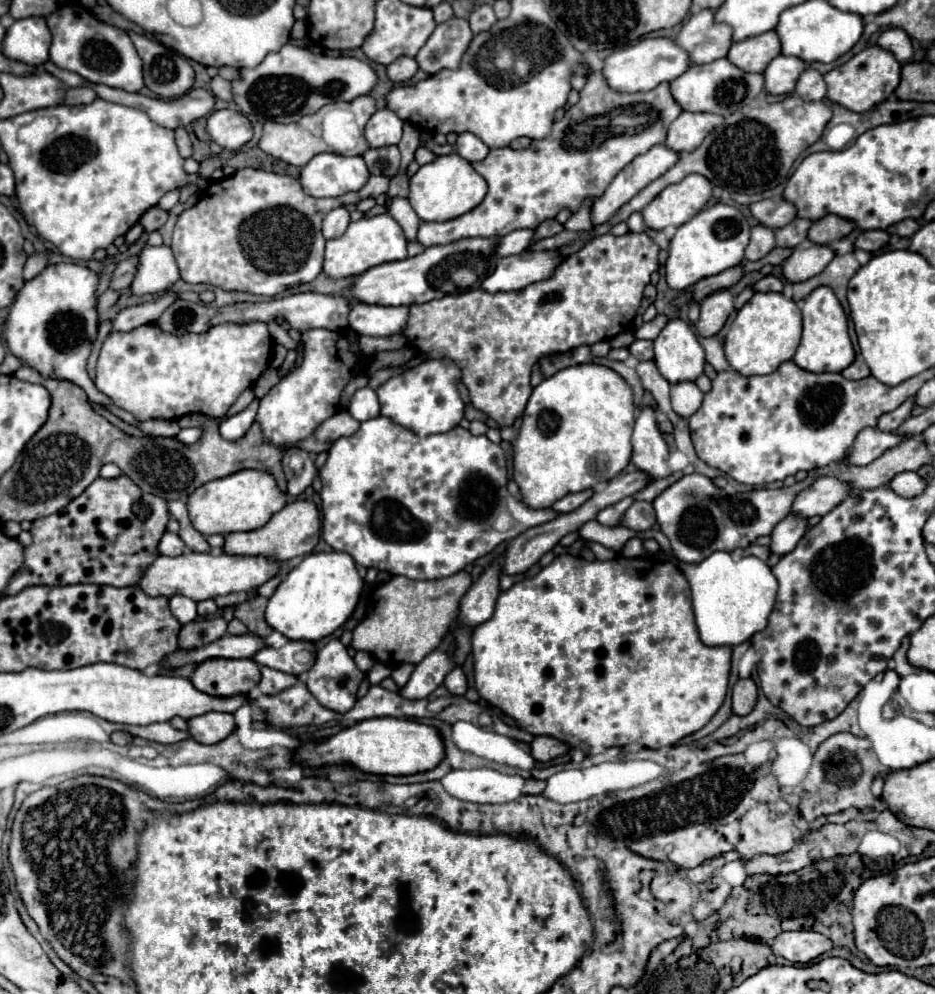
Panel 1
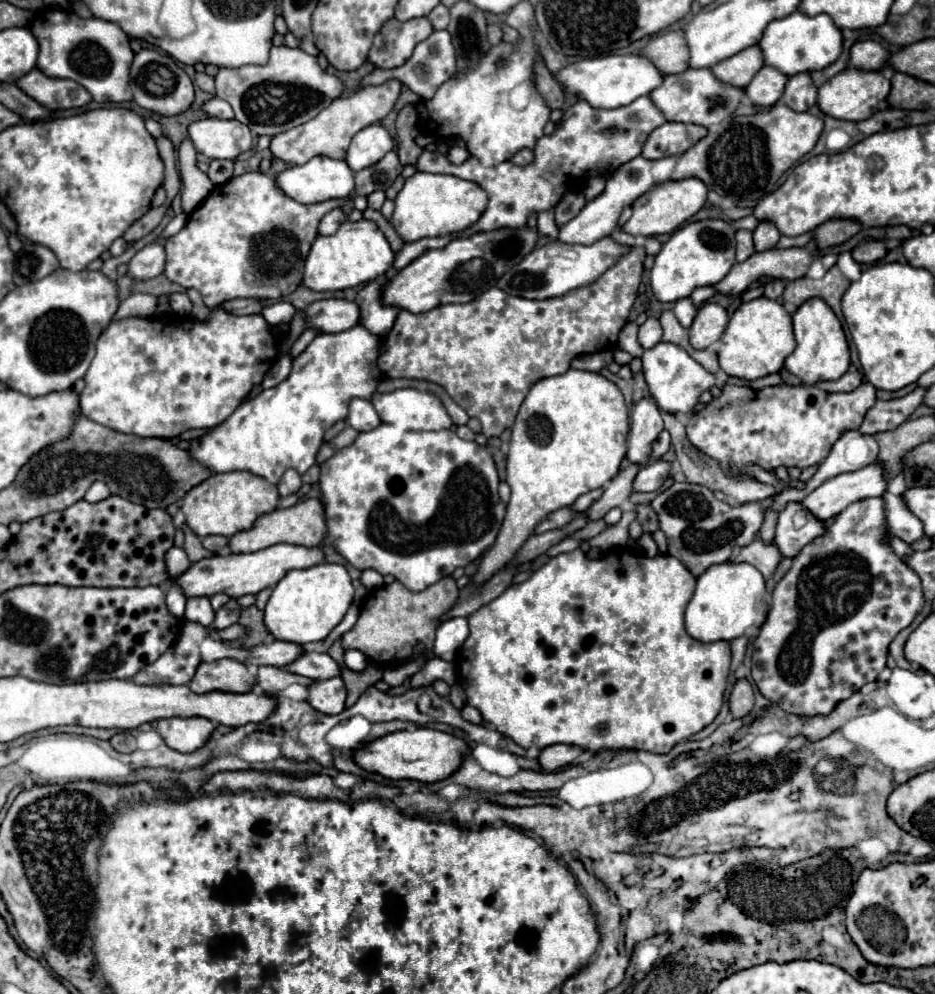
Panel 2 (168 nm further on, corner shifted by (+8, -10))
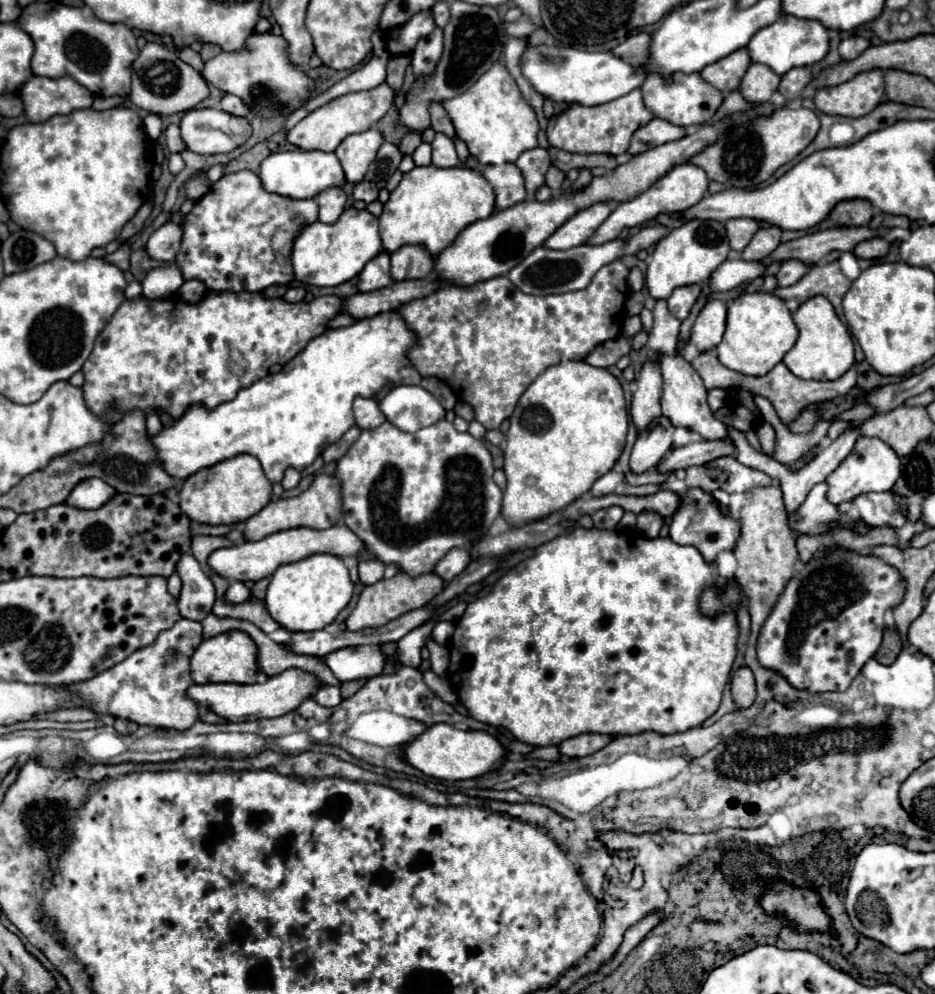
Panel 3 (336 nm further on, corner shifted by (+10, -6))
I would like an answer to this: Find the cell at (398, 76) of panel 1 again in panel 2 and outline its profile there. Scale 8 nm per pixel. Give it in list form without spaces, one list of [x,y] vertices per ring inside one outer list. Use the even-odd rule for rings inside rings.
[[[387,80],[385,84],[379,84],[379,86],[361,88],[359,92],[355,92],[355,96],[351,94],[345,98],[337,98],[325,110],[321,110],[313,120],[309,120],[297,128],[291,128],[289,132],[277,134],[271,140],[269,148],[271,148],[273,156],[277,156],[285,162],[291,162],[291,164],[305,164],[313,156],[329,156],[335,160],[343,160],[345,148],[349,146],[351,138],[361,128],[381,122],[393,110],[393,104],[399,98],[399,92],[401,92],[401,82]]]

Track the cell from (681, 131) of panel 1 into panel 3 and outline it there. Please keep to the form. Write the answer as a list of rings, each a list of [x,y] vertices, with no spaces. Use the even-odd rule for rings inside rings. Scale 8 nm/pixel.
[[[653,118],[647,126],[639,128],[639,130],[633,134],[631,146],[629,146],[629,154],[647,152],[647,150],[657,148],[657,146],[661,146],[661,144],[681,140],[683,136],[685,136],[685,128],[683,128],[683,126],[675,126],[675,124],[667,122],[667,120]]]

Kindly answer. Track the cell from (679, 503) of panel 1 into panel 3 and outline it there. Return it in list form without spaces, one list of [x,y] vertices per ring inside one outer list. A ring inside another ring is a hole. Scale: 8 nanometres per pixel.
[[[685,488],[685,490],[677,492],[677,496],[679,496],[679,508],[671,516],[671,524],[669,524],[669,538],[675,544],[695,546],[701,552],[701,556],[705,558],[705,562],[715,562],[721,552],[735,548],[735,544],[739,540],[739,532],[741,532],[739,518],[725,514],[717,506],[715,498],[709,492],[703,492],[701,488]]]

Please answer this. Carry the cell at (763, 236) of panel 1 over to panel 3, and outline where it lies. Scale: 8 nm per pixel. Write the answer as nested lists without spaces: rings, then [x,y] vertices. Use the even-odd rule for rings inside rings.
[[[735,218],[735,220],[727,220],[725,228],[731,242],[731,250],[743,252],[743,248],[749,244],[753,234],[759,230],[759,222],[751,218]]]

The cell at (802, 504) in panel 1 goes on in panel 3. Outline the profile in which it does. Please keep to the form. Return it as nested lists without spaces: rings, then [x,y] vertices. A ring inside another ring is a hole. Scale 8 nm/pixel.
[[[859,438],[853,452],[843,460],[843,464],[827,476],[827,500],[831,504],[841,504],[841,502],[851,502],[861,494],[867,492],[883,492],[891,490],[895,480],[899,478],[901,472],[901,462],[897,454],[879,438]]]

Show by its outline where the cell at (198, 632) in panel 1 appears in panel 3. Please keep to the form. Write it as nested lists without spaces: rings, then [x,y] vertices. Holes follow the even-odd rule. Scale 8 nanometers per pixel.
[[[231,582],[227,594],[225,594],[225,602],[227,604],[243,604],[247,602],[251,596],[251,592],[245,588],[243,582]]]

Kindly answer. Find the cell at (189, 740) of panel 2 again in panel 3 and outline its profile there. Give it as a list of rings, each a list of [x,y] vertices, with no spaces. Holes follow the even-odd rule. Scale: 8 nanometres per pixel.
[[[181,618],[173,628],[161,632],[155,644],[133,652],[117,666],[97,674],[87,682],[71,684],[69,690],[81,694],[87,706],[95,712],[107,712],[111,716],[133,720],[139,726],[151,726],[157,730],[189,730],[199,720],[197,704],[185,694],[193,684],[189,676],[189,660],[201,642],[201,622]]]

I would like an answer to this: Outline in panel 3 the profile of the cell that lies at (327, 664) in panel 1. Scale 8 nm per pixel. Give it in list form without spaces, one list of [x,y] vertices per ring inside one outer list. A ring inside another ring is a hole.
[[[321,686],[321,688],[315,692],[313,700],[315,700],[317,704],[321,704],[321,706],[335,708],[335,706],[341,704],[343,698],[341,698],[341,692],[339,692],[339,686]]]

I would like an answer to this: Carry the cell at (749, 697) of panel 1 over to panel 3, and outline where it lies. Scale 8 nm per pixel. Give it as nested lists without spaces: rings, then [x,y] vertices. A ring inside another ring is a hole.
[[[739,668],[733,674],[731,694],[733,694],[733,702],[739,708],[749,708],[753,704],[753,700],[755,700],[755,680],[753,680],[753,672],[749,668]]]

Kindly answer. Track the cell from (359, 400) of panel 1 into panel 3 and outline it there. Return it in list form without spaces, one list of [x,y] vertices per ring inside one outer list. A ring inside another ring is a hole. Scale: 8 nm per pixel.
[[[355,398],[353,402],[353,414],[355,414],[355,422],[361,430],[365,428],[377,428],[379,424],[385,422],[383,412],[379,410],[377,402],[373,398]]]

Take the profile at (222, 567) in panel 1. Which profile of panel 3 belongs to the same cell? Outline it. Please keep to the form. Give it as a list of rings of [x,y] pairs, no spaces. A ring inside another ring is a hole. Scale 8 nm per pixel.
[[[335,524],[327,530],[311,530],[311,528],[293,528],[293,530],[283,530],[277,534],[271,534],[259,542],[243,542],[241,546],[231,546],[231,548],[221,548],[215,550],[209,558],[207,564],[209,568],[227,578],[227,580],[237,580],[237,582],[259,582],[267,576],[271,576],[279,566],[283,564],[293,564],[299,560],[305,560],[313,554],[331,554],[339,558],[347,556],[357,556],[361,552],[363,544],[361,540],[343,524]]]

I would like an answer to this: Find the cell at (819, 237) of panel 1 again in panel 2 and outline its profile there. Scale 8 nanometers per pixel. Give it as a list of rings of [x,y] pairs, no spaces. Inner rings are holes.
[[[847,218],[827,220],[815,230],[815,244],[819,248],[831,248],[847,242],[859,230],[861,230],[861,224],[857,220],[847,220]]]

